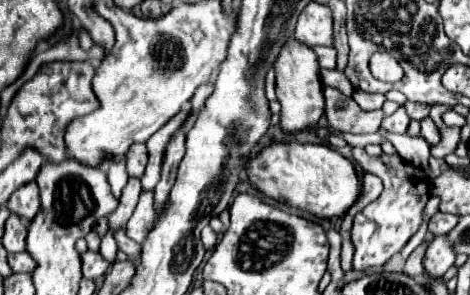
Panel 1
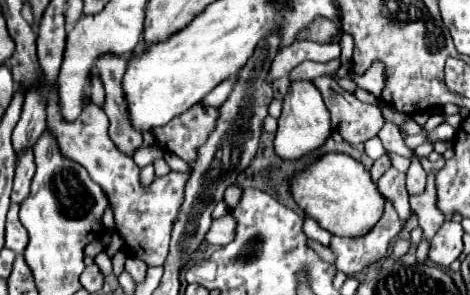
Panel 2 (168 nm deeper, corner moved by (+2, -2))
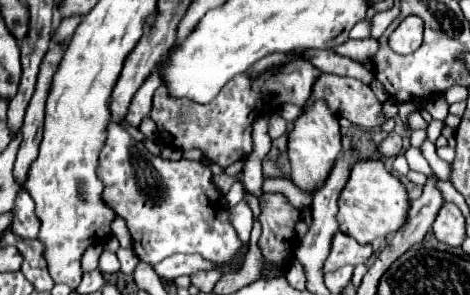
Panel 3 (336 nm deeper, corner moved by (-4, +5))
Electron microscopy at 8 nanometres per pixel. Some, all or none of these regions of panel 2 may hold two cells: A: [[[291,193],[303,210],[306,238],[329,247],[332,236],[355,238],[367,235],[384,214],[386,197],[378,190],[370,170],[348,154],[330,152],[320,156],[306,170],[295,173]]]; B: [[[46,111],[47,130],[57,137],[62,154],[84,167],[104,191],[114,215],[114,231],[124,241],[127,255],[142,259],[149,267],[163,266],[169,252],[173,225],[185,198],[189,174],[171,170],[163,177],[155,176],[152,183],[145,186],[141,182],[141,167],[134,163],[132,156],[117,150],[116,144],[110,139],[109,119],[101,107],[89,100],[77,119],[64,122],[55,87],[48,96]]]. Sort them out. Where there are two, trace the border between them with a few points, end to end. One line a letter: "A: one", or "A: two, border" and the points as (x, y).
A: two, border (304, 213), (309, 214), (326, 231), (333, 235)
B: one

